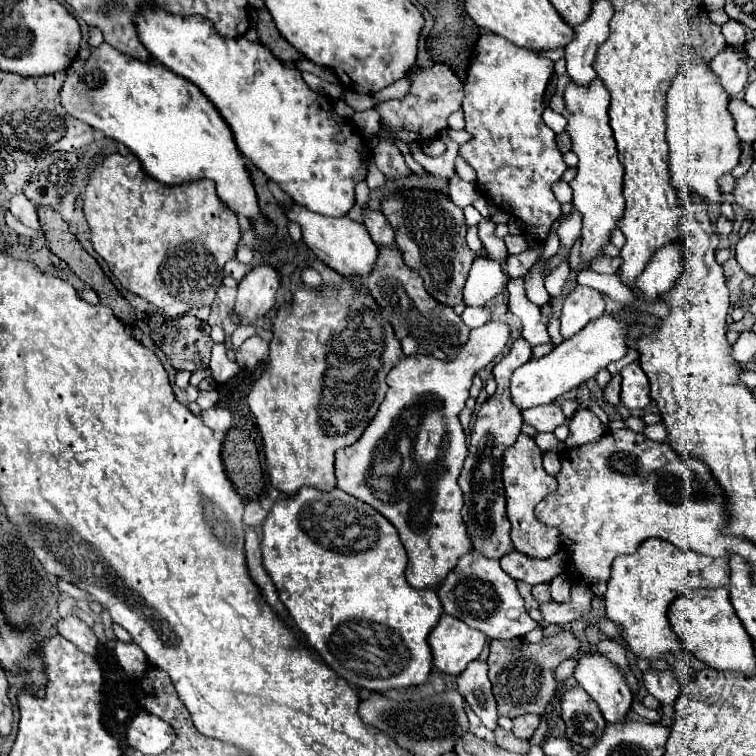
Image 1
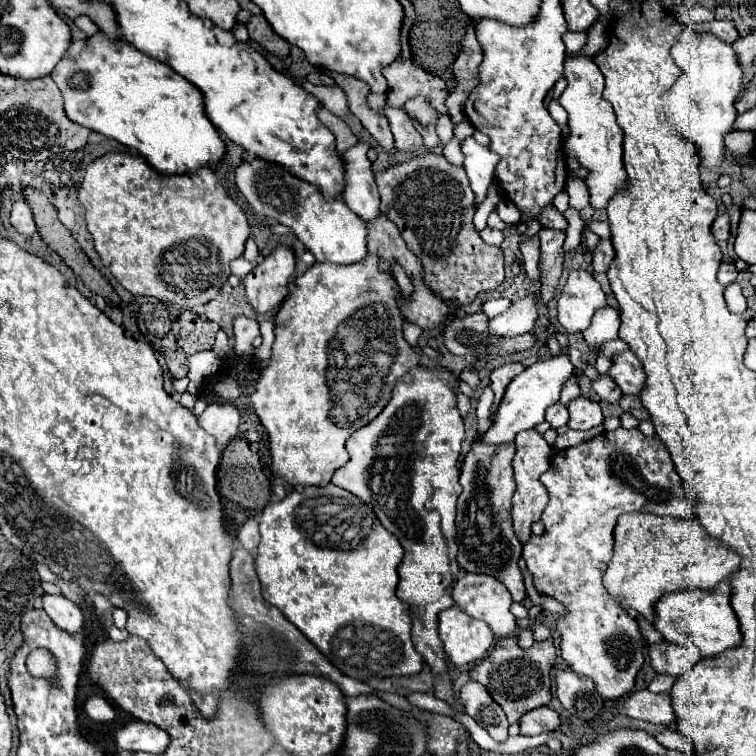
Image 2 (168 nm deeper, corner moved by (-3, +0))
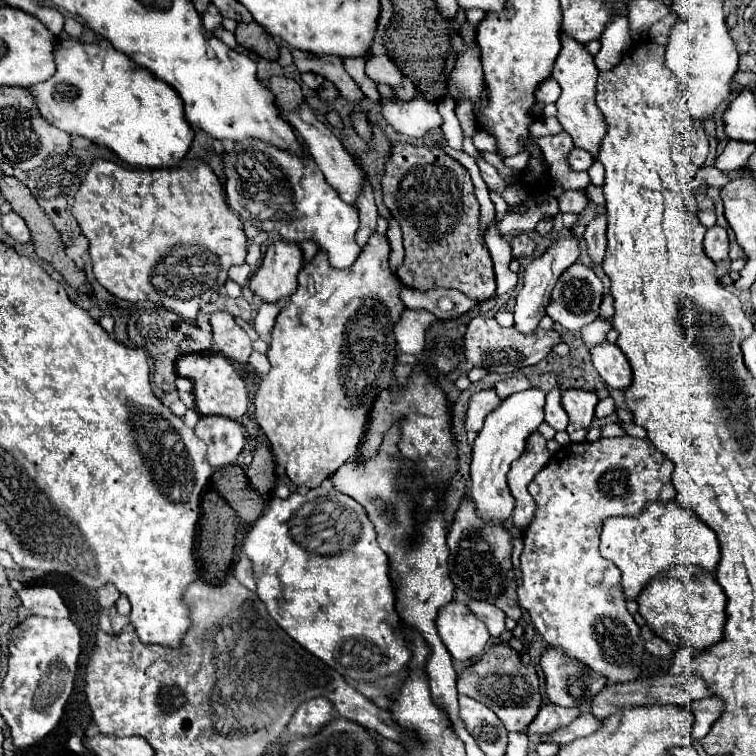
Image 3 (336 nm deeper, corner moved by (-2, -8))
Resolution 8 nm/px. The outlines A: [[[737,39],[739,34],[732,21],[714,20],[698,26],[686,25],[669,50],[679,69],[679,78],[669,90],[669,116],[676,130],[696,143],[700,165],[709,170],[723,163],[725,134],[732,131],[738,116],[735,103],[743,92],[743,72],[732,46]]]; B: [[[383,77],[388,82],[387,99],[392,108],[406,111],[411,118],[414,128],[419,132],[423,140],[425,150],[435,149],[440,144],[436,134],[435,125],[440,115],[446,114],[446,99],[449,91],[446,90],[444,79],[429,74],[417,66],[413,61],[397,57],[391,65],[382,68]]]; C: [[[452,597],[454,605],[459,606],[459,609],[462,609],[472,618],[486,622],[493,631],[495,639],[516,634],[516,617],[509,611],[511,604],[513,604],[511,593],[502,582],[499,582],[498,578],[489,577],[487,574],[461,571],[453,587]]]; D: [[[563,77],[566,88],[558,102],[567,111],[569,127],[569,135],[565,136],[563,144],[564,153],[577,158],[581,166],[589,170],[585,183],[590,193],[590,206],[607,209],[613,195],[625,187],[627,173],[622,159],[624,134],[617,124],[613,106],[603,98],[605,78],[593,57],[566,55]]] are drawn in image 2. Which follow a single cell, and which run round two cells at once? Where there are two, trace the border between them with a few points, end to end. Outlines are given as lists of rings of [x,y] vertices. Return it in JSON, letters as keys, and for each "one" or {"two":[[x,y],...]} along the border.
{"A":{"two":[[696,27],[700,30],[713,32],[731,44]]},"B":{"two":[[402,108],[411,97],[422,95],[440,114]]},"C":"one","D":"one"}

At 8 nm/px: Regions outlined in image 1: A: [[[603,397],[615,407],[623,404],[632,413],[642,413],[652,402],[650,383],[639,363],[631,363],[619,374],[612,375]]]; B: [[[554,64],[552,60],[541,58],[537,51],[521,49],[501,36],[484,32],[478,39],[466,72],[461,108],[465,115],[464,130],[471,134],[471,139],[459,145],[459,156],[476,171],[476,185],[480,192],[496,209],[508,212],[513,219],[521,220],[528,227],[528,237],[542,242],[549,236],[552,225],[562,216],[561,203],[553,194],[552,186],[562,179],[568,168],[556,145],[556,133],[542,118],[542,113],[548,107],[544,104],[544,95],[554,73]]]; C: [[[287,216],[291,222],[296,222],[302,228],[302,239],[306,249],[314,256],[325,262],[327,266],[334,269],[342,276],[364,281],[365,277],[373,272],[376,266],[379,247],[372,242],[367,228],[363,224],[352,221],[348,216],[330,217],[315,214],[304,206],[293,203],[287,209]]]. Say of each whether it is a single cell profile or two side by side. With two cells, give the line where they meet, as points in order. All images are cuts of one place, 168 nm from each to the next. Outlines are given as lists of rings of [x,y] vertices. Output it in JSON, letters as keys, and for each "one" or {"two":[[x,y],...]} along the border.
{"A":{"two":[[619,373],[621,378],[619,398],[621,402]]},"B":"one","C":"one"}

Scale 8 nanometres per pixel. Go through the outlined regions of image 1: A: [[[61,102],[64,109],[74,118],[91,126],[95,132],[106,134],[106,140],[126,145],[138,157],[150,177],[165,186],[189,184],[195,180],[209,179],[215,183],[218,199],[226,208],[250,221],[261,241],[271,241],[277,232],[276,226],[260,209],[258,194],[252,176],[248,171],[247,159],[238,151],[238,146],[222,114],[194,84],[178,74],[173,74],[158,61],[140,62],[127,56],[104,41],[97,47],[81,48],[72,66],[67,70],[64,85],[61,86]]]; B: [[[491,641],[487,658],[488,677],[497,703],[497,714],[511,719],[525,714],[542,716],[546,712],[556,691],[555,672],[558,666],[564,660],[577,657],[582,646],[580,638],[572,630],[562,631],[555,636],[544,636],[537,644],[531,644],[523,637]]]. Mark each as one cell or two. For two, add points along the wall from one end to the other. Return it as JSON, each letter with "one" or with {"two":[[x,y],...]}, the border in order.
{"A":"one","B":"one"}

